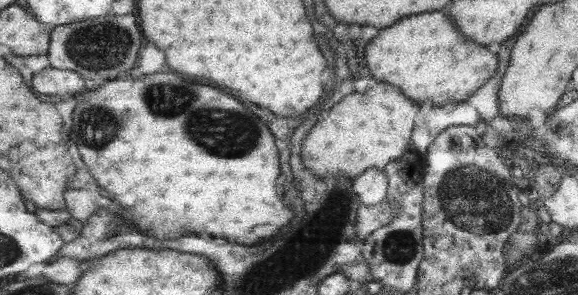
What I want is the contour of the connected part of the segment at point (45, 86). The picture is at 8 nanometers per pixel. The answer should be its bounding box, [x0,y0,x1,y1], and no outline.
[31,67,84,99]

